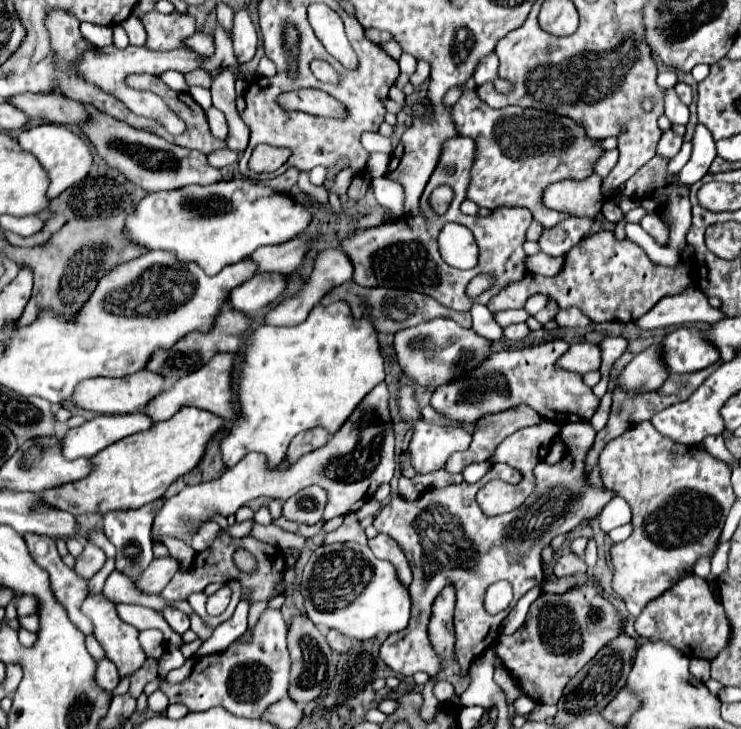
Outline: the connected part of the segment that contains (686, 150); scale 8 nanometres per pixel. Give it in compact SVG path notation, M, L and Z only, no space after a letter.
M684 142L684 144L682 144L682 150L670 160L670 164L668 164L668 172L678 174L678 172L682 170L682 166L688 162L690 152L692 152L692 144L690 144L690 142Z

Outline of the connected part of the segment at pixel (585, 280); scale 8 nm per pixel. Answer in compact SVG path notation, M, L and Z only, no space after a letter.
M598 232L592 238L584 238L582 242L578 242L578 246L574 246L566 254L564 268L558 276L546 278L530 274L526 276L526 280L510 284L510 288L504 288L502 294L493 296L487 308L493 314L508 309L523 309L532 294L542 292L546 296L552 296L560 308L579 308L593 322L632 322L644 316L662 296L680 292L690 282L692 276L688 266L672 270L652 264L652 260L648 260L646 252L638 244L630 240L618 242L614 240L612 232Z

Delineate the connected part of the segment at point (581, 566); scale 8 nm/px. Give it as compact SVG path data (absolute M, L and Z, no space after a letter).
M562 554L554 568L552 568L554 576L568 576L568 574L578 574L578 572L586 572L586 564L582 562L582 558L574 556L574 554Z

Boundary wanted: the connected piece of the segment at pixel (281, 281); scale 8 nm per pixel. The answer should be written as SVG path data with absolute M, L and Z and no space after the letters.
M264 272L250 278L246 284L234 288L230 294L230 306L242 312L258 312L272 304L288 286L288 280L284 274L276 272Z

